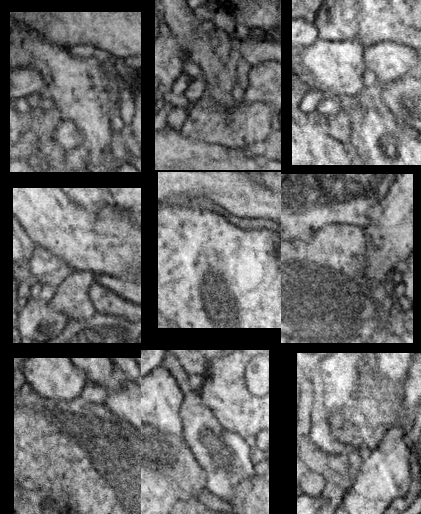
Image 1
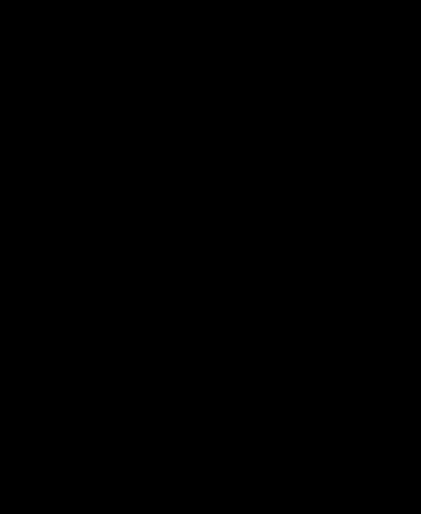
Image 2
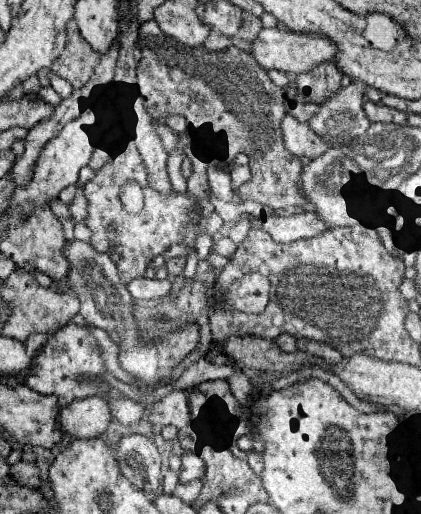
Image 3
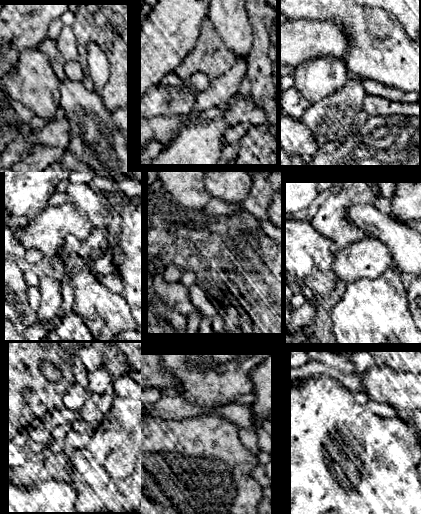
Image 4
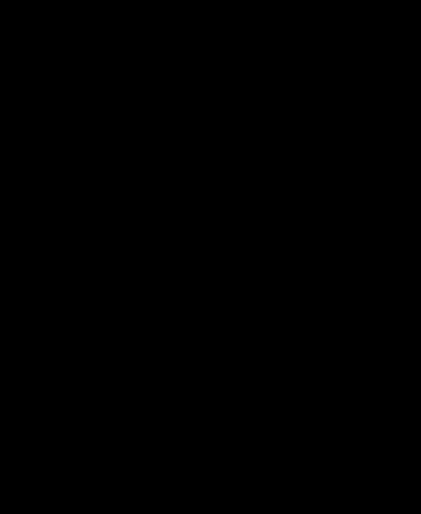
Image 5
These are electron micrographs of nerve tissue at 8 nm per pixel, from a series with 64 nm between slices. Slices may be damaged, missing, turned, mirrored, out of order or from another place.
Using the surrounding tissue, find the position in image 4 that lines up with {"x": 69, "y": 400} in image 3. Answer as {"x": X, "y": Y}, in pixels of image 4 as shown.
{"x": 355, "y": 240}

